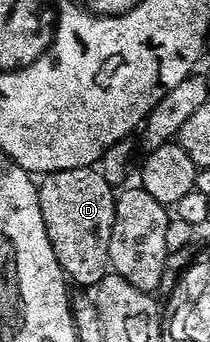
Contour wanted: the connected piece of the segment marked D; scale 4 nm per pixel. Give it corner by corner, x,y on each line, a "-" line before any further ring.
94,166
46,172
37,186
41,221
45,221
49,245
53,245
64,276
72,284
94,288
109,273
109,233
115,220
116,192

